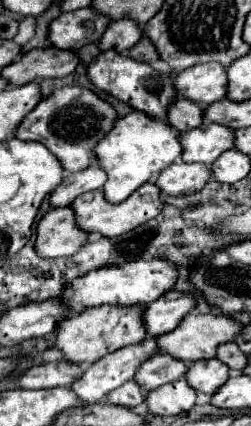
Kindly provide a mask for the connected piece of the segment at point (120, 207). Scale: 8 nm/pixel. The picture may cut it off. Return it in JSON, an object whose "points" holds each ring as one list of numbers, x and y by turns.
{"points":[[142,184,132,196,128,196,128,200,120,202,120,204,110,204,104,200,100,190,92,190,92,192,84,192,80,194,70,208,74,210,76,216,76,224,78,228,82,228,84,232,98,232,106,238,116,238,122,236,124,232,130,232,134,228,138,228,140,224,148,222,150,218,158,216,160,208,162,208,162,198,160,198,160,190,154,184]]}

